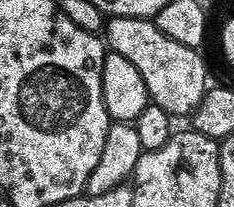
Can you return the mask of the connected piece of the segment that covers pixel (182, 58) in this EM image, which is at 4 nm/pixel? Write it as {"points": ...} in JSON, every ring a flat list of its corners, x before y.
{"points":[[110,17,107,22,107,46,110,51,135,64,139,76,143,76,143,84,147,84,152,105,163,108,174,119,192,115,202,99,205,98,205,62,198,51,183,48,171,36,163,36,159,32,156,21,143,18]]}

